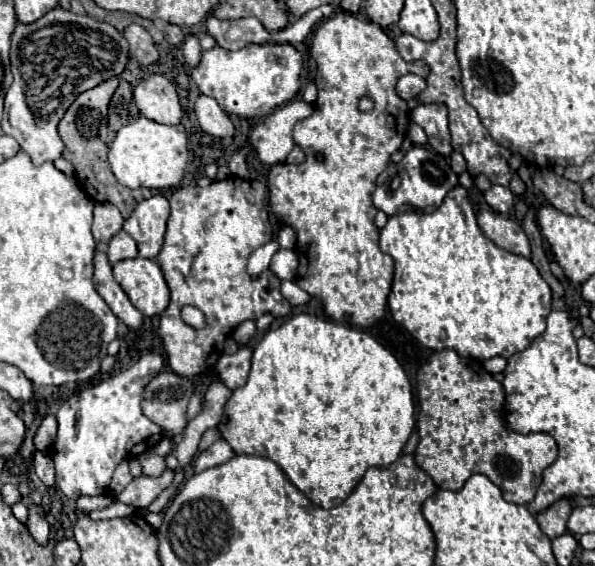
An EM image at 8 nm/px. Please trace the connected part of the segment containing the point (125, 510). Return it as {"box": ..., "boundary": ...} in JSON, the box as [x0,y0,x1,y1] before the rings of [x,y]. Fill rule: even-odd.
{"box":[89,501,135,519],"boundary":[[[113,501],[107,509],[101,509],[101,511],[91,511],[89,517],[91,519],[113,519],[113,517],[127,517],[135,513],[135,507],[131,505],[125,505],[121,501]]]}

